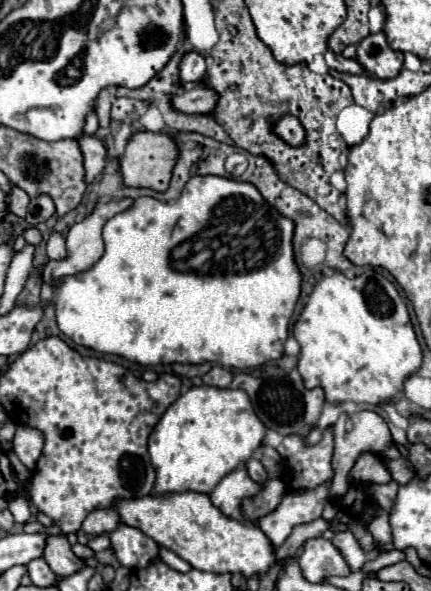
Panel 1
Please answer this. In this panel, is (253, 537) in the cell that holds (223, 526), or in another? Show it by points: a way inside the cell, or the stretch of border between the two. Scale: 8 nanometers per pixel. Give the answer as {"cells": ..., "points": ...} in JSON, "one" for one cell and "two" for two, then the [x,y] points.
{"cells":"one","points":[[239,531]]}

